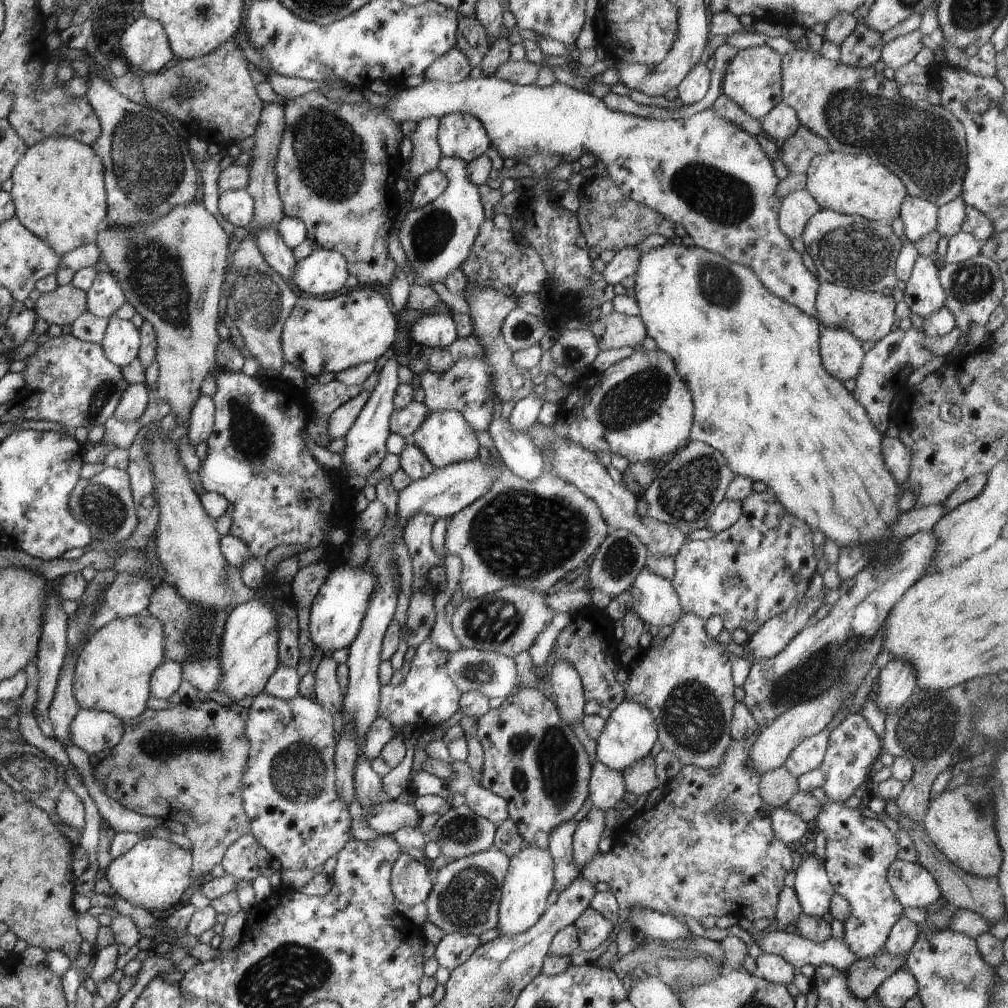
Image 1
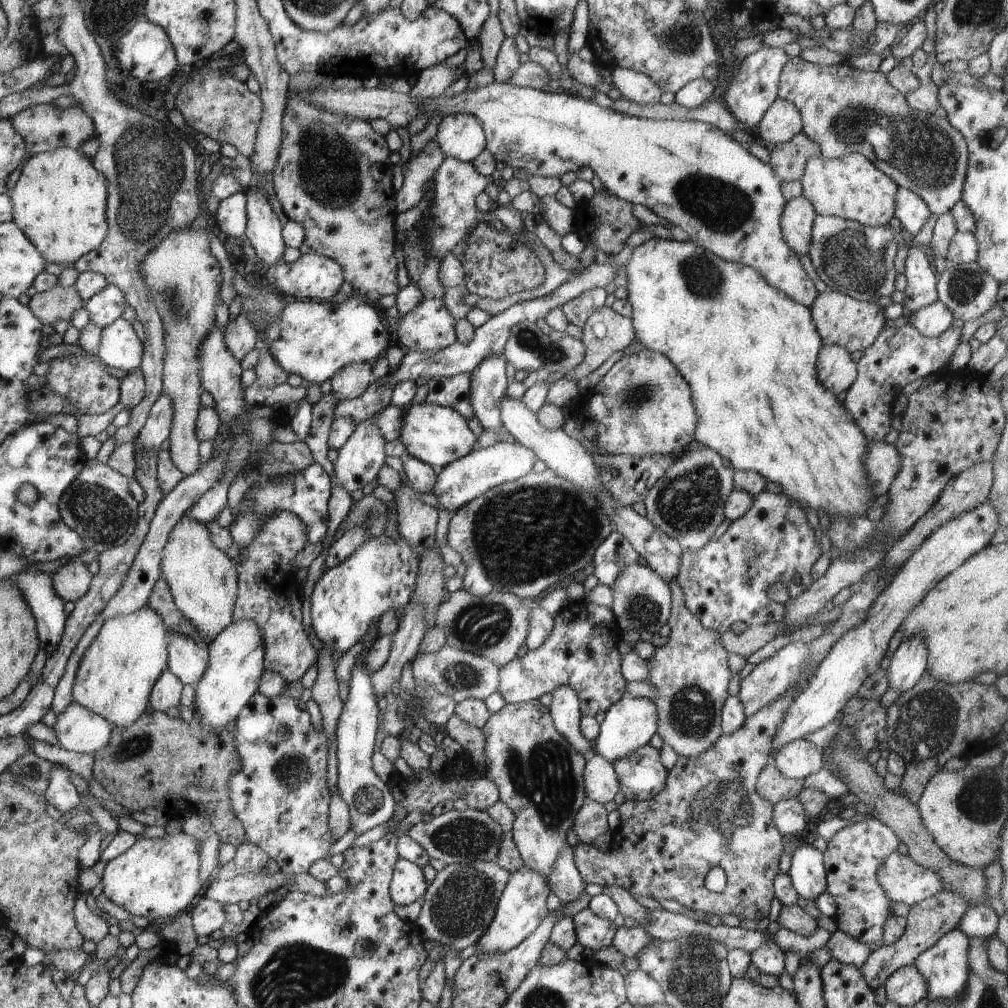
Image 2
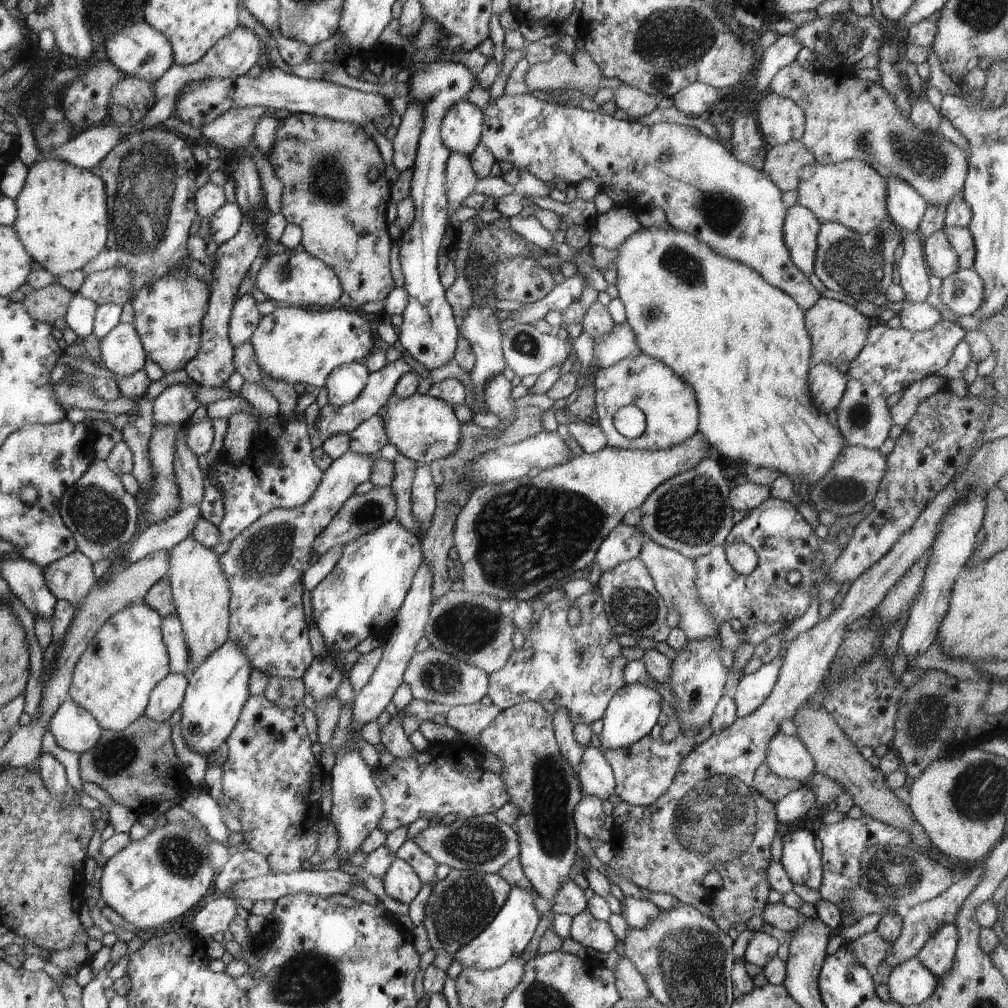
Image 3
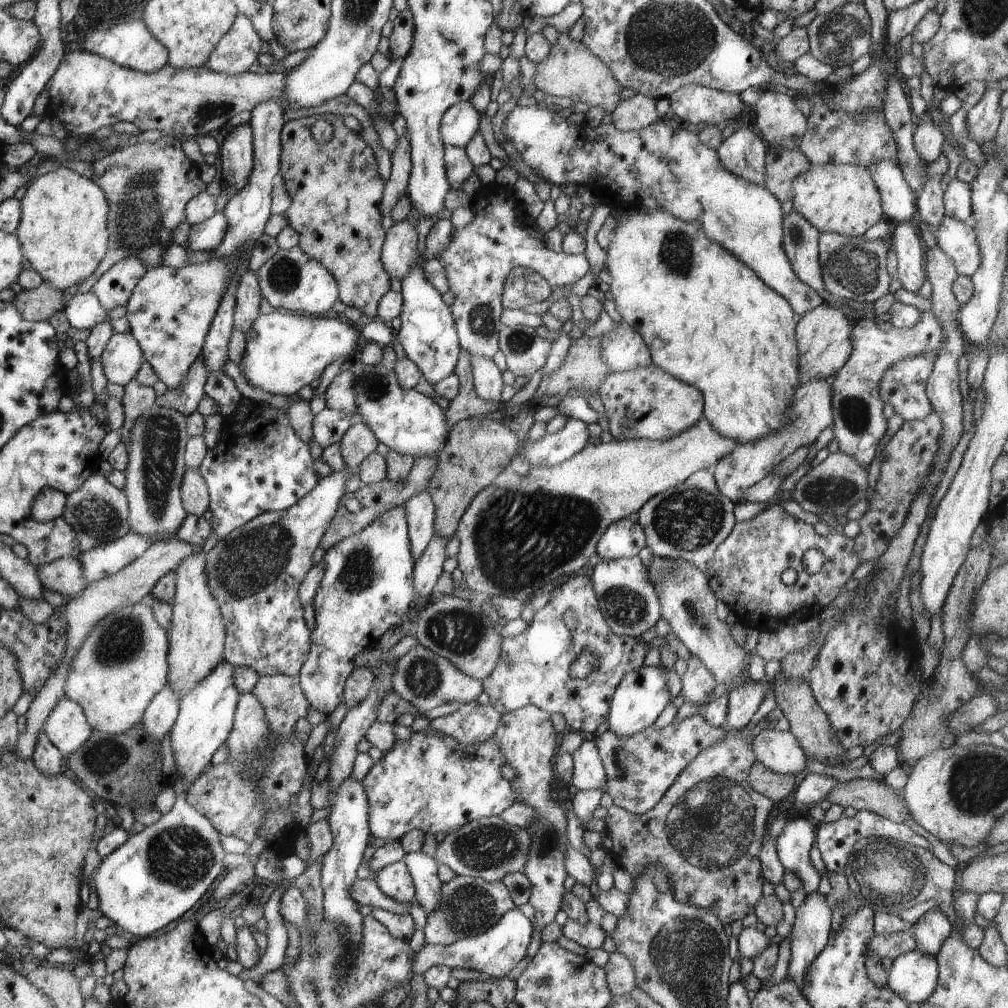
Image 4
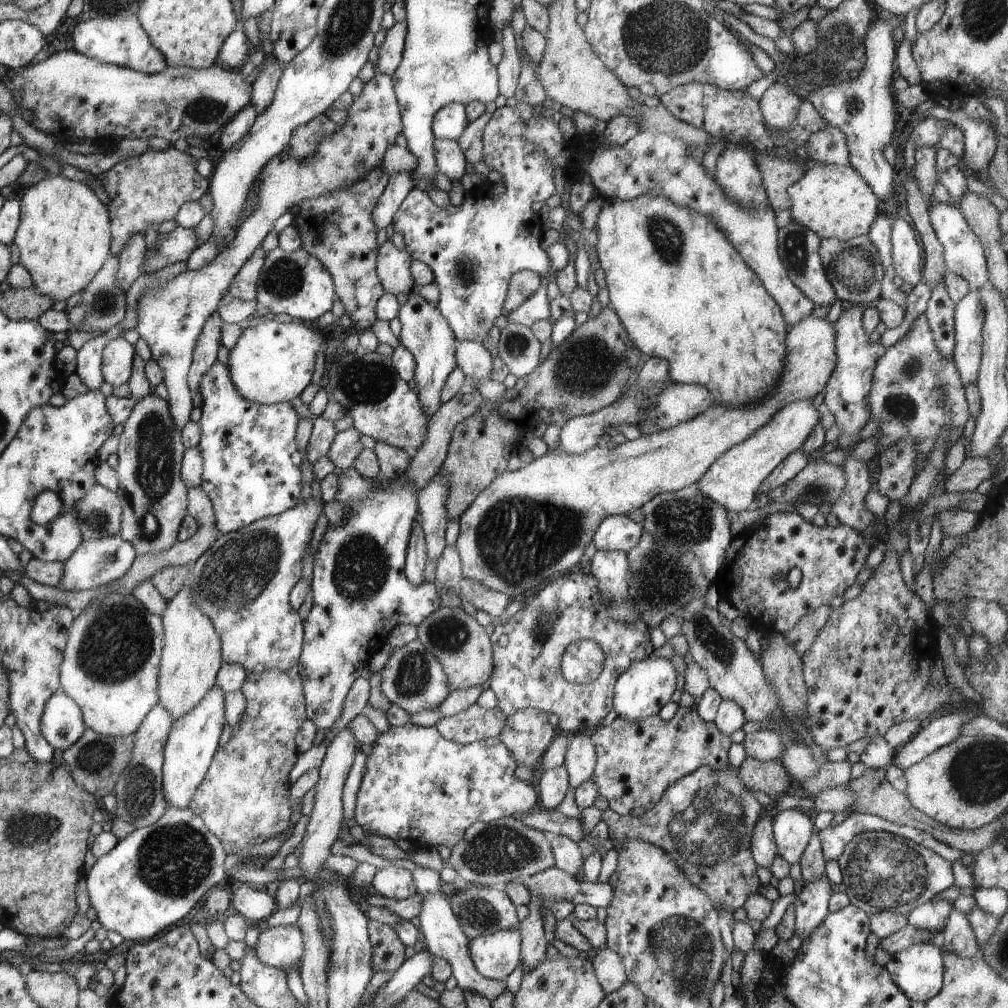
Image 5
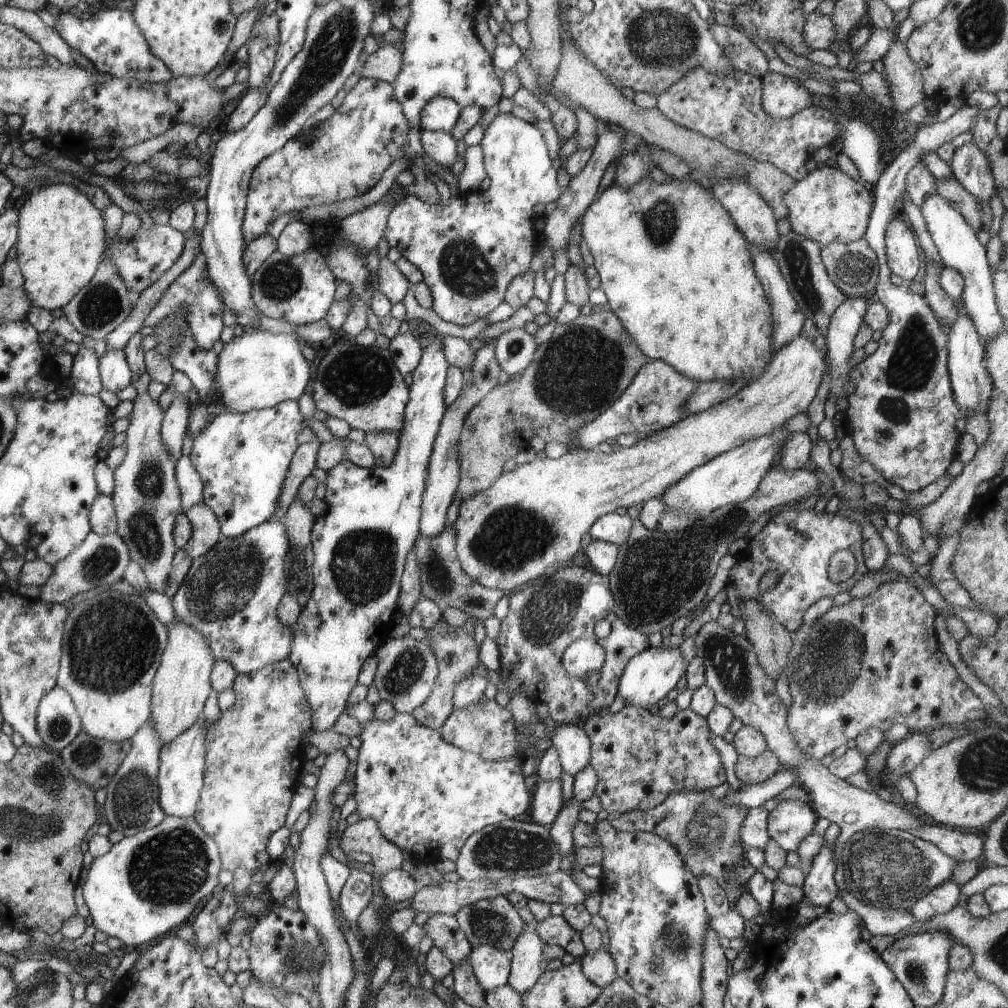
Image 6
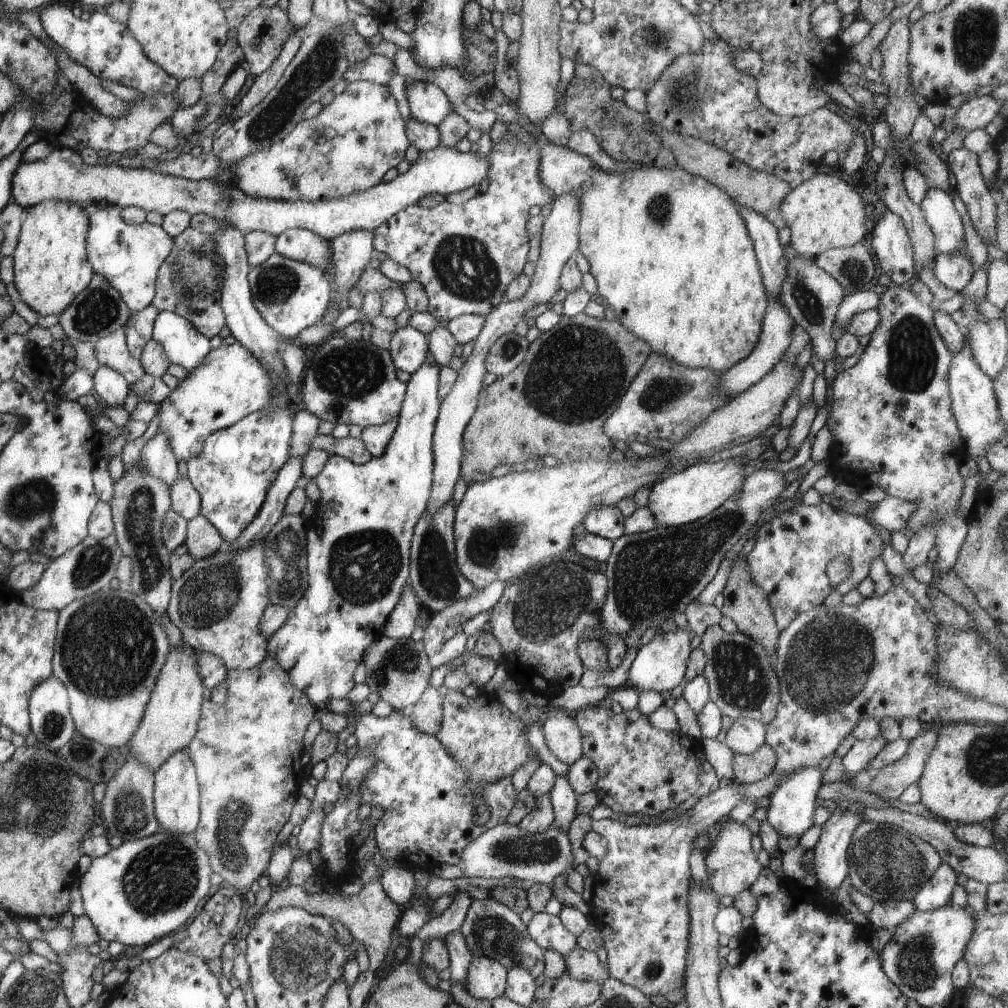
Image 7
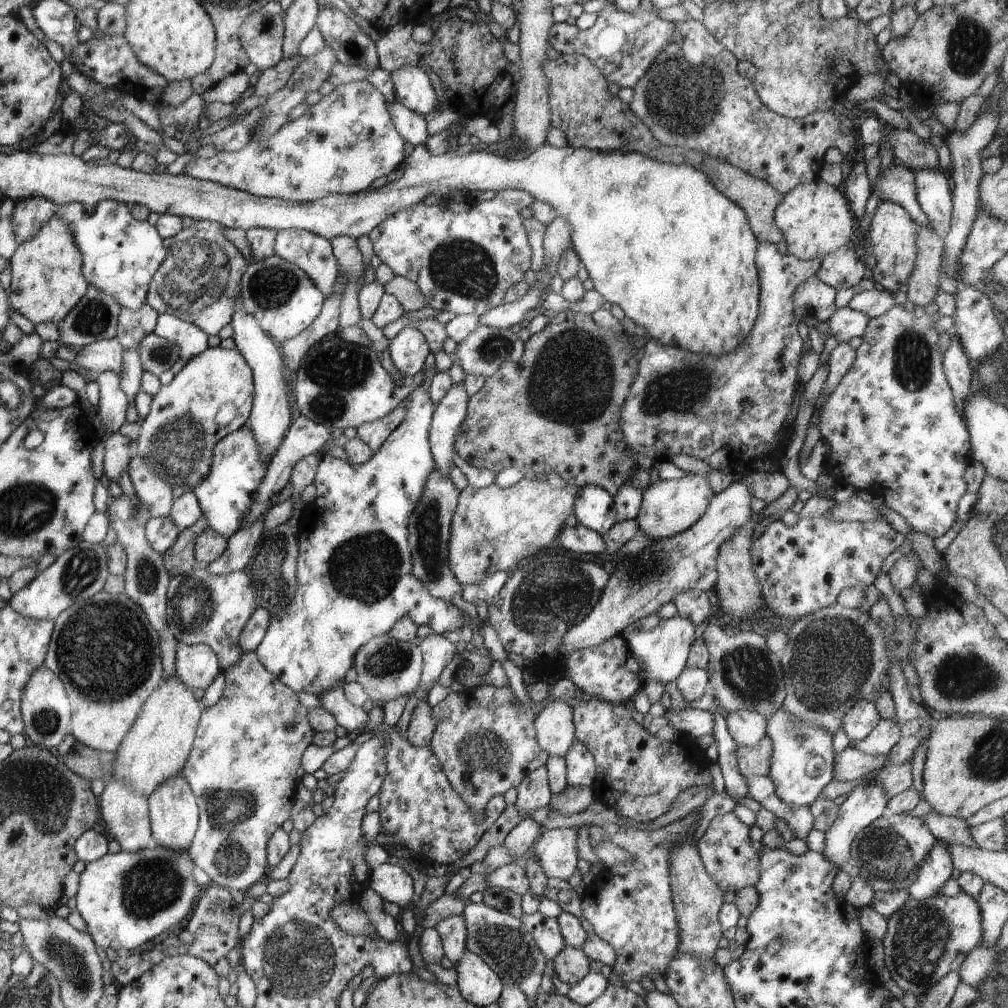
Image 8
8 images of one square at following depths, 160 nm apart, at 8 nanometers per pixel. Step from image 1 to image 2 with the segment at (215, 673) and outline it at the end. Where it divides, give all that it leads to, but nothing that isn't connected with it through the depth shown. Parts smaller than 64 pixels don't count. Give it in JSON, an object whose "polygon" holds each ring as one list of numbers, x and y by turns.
{"polygon":[[169,633,167,669,183,684,193,685,206,672,209,659,207,646,184,633]]}

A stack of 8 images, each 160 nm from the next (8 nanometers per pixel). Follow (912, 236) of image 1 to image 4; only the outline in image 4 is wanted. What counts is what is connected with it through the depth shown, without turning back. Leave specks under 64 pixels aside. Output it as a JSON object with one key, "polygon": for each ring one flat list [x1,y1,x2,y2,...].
{"polygon":[[882,160,867,166,872,180,880,192,882,211,885,219,891,224,908,224,917,219,916,192,911,190,908,182,894,161]]}

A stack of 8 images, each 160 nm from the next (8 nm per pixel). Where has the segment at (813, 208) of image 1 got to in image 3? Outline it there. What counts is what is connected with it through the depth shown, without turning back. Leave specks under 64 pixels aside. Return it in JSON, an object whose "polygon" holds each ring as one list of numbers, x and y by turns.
{"polygon":[[796,203,786,211,783,239,791,259,807,277,815,272,817,234,821,222,811,210]]}

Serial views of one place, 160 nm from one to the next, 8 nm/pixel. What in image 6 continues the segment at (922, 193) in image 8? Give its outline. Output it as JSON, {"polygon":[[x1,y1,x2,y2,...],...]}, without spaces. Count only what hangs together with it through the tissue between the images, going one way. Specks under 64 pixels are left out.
{"polygon":[[939,195,930,196,921,208,926,229,936,246,942,266,952,268,955,272,962,274,964,278,965,288,961,295,964,300,962,306,968,311,968,316,972,318,982,344,992,342,996,336,1002,336,1002,332,1006,332,1006,326,1004,326,1004,318,1000,316,1001,313,996,304,994,271,988,262,985,246,978,241,974,230,968,225,964,216,957,209,954,210,950,206,950,202]]}

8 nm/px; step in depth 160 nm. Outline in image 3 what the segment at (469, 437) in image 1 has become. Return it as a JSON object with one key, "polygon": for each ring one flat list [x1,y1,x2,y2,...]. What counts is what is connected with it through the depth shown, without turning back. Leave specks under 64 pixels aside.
{"polygon":[[417,391,409,397,400,398,393,394,381,409,384,430,388,443,394,444,402,456,420,464,430,464,433,460,446,458,452,454,460,442,461,422,456,419,454,409,447,402,428,393]]}

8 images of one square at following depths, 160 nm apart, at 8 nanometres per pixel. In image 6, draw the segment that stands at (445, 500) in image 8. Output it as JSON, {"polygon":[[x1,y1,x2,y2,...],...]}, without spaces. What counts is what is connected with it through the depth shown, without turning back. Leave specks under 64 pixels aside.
{"polygon":[[447,523,438,536,418,536,413,550,418,558,418,567,422,578,421,596,434,600,434,603,438,604,442,611,446,608,458,608,474,620,485,621,494,616,497,602,505,593,499,589,481,586,464,573,456,553,456,534,453,526]]}

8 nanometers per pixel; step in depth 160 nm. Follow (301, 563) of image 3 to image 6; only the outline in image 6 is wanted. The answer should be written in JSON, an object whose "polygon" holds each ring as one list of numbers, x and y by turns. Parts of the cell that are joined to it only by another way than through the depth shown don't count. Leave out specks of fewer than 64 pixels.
{"polygon":[[270,520,252,528,238,538,221,538,217,547,201,558,193,559,193,565,185,583,171,598,175,618,190,624,206,636,217,661,228,662,236,672,250,674,276,662,288,659,293,652,295,628,284,624,279,616,281,601,288,592,286,559,290,552,289,530,285,522]]}

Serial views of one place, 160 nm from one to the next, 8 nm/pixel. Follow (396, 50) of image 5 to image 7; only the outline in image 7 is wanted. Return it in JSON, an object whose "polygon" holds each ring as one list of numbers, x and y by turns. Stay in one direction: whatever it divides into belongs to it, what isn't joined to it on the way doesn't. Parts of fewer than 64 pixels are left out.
{"polygon":[[372,54,363,62,351,64,344,78,348,83,368,81,388,86,395,75,396,64,394,64,394,60,390,60,386,56]]}

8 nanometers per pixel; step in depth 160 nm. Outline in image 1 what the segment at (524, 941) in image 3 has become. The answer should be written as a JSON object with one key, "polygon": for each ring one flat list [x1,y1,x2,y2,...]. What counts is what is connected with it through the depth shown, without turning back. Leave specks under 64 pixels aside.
{"polygon":[[526,844,509,860,499,902,497,930,500,935,511,937,526,932,546,912,549,894,554,889,553,864,553,858,547,850]]}

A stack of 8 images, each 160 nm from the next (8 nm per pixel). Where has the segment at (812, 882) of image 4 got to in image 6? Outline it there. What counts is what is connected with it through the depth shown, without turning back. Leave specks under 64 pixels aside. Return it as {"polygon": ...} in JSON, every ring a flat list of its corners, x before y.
{"polygon":[[782,800,769,813,768,835,786,853,796,852,798,846,814,829,817,814,802,800]]}

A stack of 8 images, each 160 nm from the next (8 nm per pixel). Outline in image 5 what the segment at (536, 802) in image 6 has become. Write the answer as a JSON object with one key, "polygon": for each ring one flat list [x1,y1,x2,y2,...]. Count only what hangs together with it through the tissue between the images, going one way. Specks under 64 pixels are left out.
{"polygon":[[564,766,542,771,538,780,538,797,541,808,555,810,564,800,569,784,569,775]]}

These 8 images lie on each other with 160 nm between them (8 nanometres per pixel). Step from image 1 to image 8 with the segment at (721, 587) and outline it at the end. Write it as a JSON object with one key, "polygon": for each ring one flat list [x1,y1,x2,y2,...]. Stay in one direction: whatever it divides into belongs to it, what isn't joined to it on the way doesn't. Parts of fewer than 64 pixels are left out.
{"polygon":[[826,516,804,518,802,520,774,519,766,527,760,538,751,546,753,569,765,598,765,604,781,618,797,619,816,612,825,606,836,605,847,589,858,585,867,587,873,584,880,574,884,559,904,542,906,536,898,532,888,521,832,521]]}

